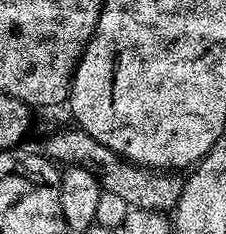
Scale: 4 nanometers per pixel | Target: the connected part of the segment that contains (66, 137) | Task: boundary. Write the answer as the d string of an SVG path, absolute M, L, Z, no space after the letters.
M80 128L72 129L57 130L46 140L45 147L43 147L46 158L62 167L87 168L87 172L91 172L91 176L99 180L102 190L115 192L115 196L127 200L129 207L169 212L176 206L183 185L182 179L176 173L134 166L133 163L125 161L115 152L111 152L111 148L99 144L99 140L87 136L87 132L83 132Z

